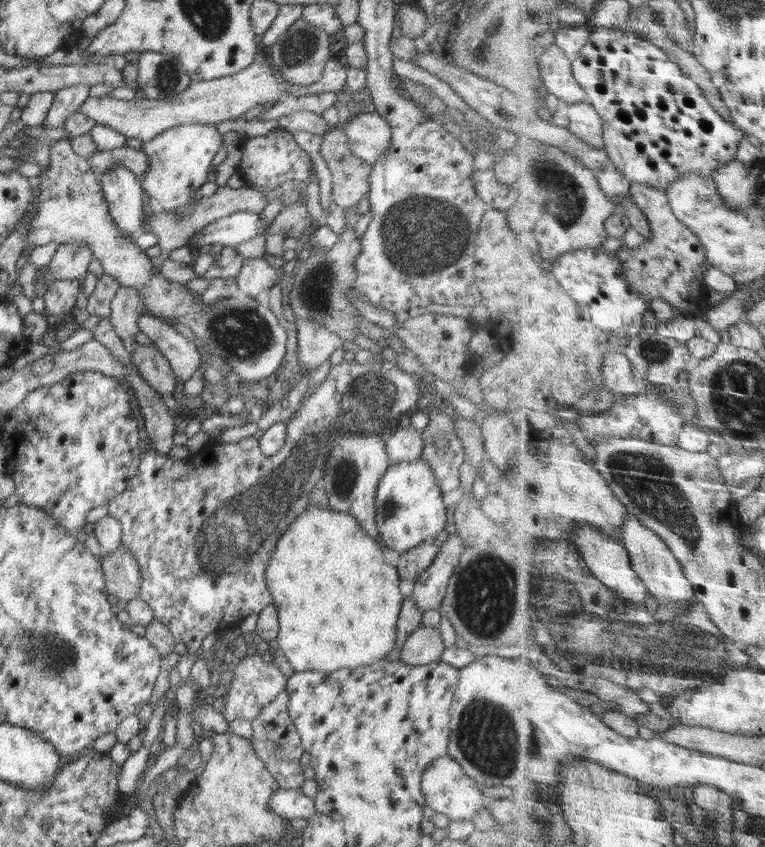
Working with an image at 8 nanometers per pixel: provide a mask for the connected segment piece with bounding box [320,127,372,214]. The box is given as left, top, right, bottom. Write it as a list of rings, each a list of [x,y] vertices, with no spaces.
[[[332,128],[320,144],[320,155],[332,176],[332,202],[341,213],[348,214],[361,198],[369,195],[369,174],[372,167],[350,151],[348,135],[340,128]]]

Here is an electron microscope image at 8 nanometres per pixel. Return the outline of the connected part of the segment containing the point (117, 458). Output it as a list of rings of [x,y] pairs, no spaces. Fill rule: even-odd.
[[[85,370],[80,372],[69,373],[62,381],[54,383],[52,386],[44,386],[31,390],[23,398],[23,401],[13,408],[2,418],[1,438],[7,447],[7,454],[10,456],[8,464],[6,464],[6,473],[13,478],[15,482],[15,496],[18,497],[17,502],[25,504],[29,507],[44,509],[49,512],[58,524],[61,524],[66,530],[76,534],[86,524],[86,515],[92,508],[107,505],[109,500],[118,496],[128,486],[129,480],[136,476],[138,465],[140,464],[140,431],[138,432],[138,420],[135,419],[130,409],[130,397],[126,389],[118,383],[116,377],[106,376],[101,372],[93,370]]]

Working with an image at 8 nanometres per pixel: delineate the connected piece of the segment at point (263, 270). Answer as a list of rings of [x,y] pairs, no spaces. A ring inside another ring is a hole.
[[[262,257],[247,258],[235,279],[241,294],[254,298],[274,286],[276,269]]]

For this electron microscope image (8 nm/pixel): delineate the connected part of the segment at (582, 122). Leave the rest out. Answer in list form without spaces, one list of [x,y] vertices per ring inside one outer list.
[[[583,101],[564,107],[562,119],[566,127],[580,139],[594,148],[606,149],[605,128],[603,117],[588,102]]]

